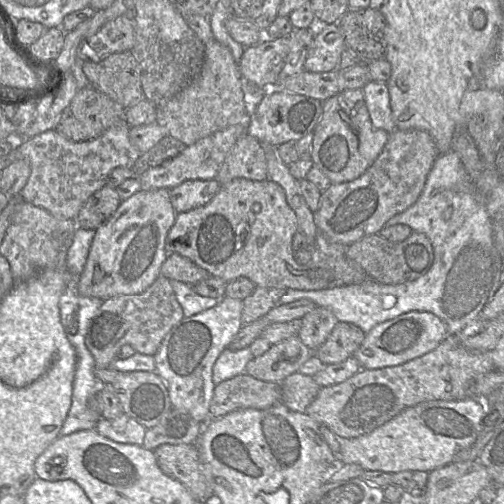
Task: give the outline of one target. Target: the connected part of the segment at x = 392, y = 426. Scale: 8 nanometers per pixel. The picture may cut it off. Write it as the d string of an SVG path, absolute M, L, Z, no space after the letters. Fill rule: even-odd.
M482 398L431 400L404 409L397 416L369 434L340 438L337 459L343 464L358 464L364 471L397 473L431 472L454 461L455 456L470 447L480 432L486 406Z

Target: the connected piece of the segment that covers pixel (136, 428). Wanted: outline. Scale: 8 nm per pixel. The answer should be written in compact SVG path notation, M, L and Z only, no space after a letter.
M124 413L111 420L101 418L95 429L114 442L138 446L143 446L147 431L142 424Z

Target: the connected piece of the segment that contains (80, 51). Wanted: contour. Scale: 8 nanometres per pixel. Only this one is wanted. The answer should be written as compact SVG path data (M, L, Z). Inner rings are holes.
M132 13L121 15L84 39L77 49L77 57L82 61L100 62L111 54L131 51L134 44Z

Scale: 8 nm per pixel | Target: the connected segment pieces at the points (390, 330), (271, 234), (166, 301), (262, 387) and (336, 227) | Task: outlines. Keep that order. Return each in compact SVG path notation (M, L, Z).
M410 311L373 327L352 357L365 369L398 366L434 350L446 336L446 325L439 317L430 312Z
M237 178L221 185L218 193L207 204L178 213L174 225L167 234L165 249L168 254L176 253L190 259L205 269L210 276L221 278L227 283L238 277L247 277L256 286L321 290L360 284L370 279L359 266L347 259L345 255L326 256L320 255L314 250L314 257L309 263L297 263L294 259L292 241L298 230L297 216L289 206L286 194L280 185L270 179L253 181Z
M162 275L140 294L120 295L105 300L86 335L86 346L95 360L96 370L111 366L124 345L132 346L143 355L156 355L165 336L183 318L183 309L170 280Z
M245 372L215 386L210 416L219 418L239 409L266 409L281 401L281 383L262 381Z
M398 130L389 133L389 139L373 164L358 178L344 183L331 183L320 198L314 221L320 233L330 241L344 246L373 234L379 234L388 220L407 210L419 198L428 173L439 152L430 135L422 130Z

